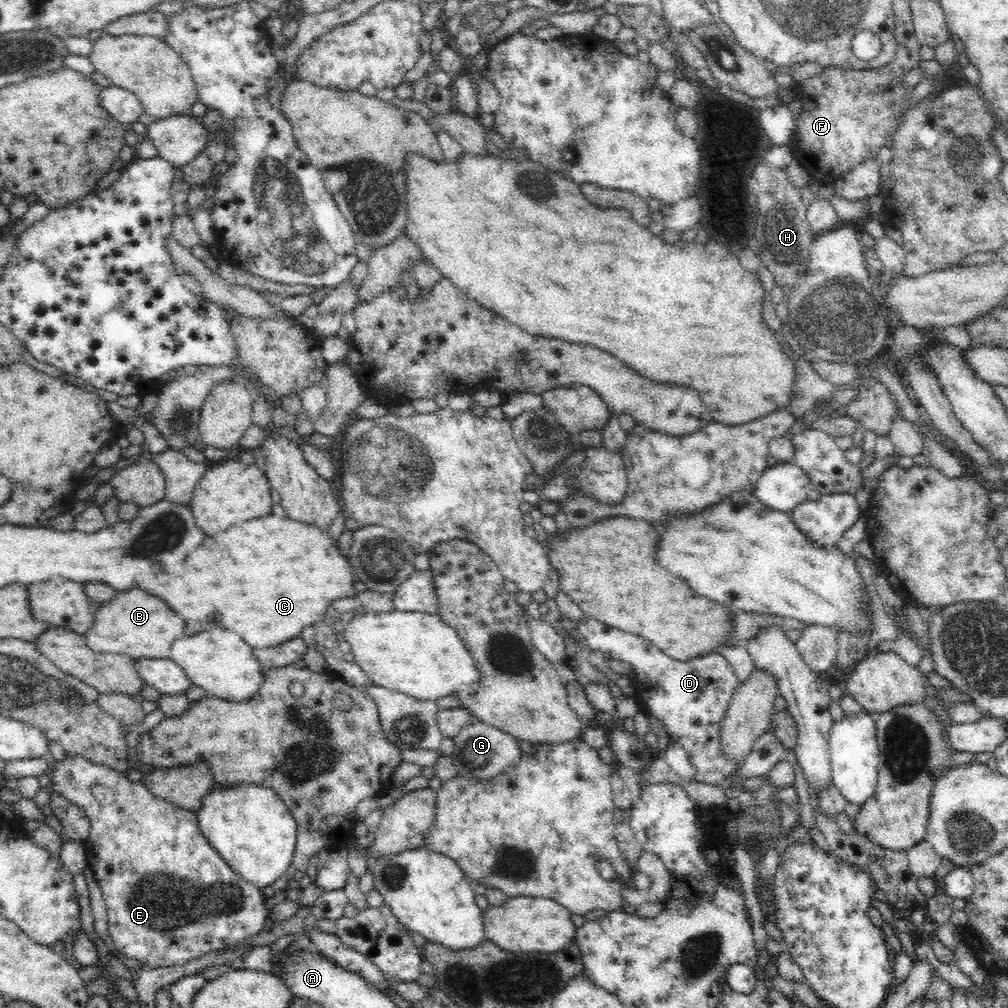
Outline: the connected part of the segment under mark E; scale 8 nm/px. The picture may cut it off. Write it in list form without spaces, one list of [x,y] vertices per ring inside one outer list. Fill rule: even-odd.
[[[66,754],[63,760],[53,761],[45,773],[48,774],[52,781],[54,795],[60,795],[78,805],[86,813],[90,821],[88,836],[82,843],[85,846],[87,864],[94,871],[94,876],[102,891],[104,904],[106,904],[107,931],[119,952],[122,952],[128,958],[139,960],[146,967],[174,966],[174,964],[186,964],[186,962],[190,962],[190,958],[208,954],[208,952],[212,952],[216,948],[235,944],[240,940],[245,940],[262,932],[269,914],[269,910],[266,909],[268,898],[255,884],[244,880],[239,874],[236,874],[223,857],[219,855],[219,852],[212,848],[210,841],[203,835],[203,831],[199,827],[198,813],[196,811],[180,808],[179,805],[174,805],[162,797],[156,797],[140,781],[132,782],[122,775],[121,772],[116,772],[104,765],[94,764],[88,759],[80,758],[78,755]]]

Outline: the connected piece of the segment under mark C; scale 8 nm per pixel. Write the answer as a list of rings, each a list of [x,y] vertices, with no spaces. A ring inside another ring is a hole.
[[[264,516],[240,524],[242,526],[232,526],[228,532],[208,538],[208,544],[192,554],[182,576],[156,576],[152,584],[144,588],[146,592],[156,592],[162,600],[168,600],[168,604],[188,620],[188,634],[220,626],[244,636],[254,650],[266,649],[301,636],[300,630],[318,622],[330,602],[358,595],[352,588],[354,578],[348,558],[340,554],[334,540],[319,526],[278,516]]]

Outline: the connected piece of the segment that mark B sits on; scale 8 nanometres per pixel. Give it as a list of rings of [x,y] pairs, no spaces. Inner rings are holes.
[[[140,588],[132,592],[118,591],[110,602],[101,604],[95,612],[95,622],[85,632],[86,645],[94,652],[126,654],[132,659],[169,659],[172,642],[186,636],[186,622],[178,618],[160,598],[146,594]]]

